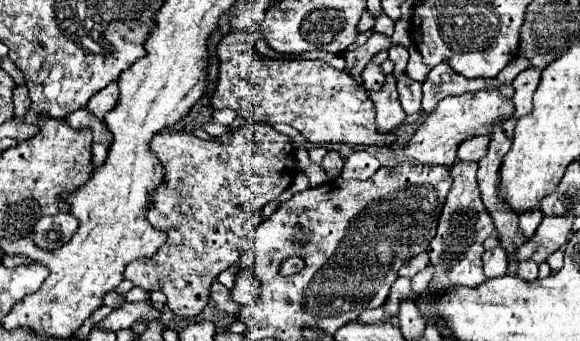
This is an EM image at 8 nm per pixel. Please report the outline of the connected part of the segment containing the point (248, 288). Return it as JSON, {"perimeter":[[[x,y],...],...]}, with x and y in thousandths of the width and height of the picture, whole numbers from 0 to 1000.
{"perimeter":[[[417,792],[407,809],[403,845],[397,850],[397,862],[403,886],[410,886],[414,897],[428,897],[448,868],[448,821],[434,804],[434,792]]]}

